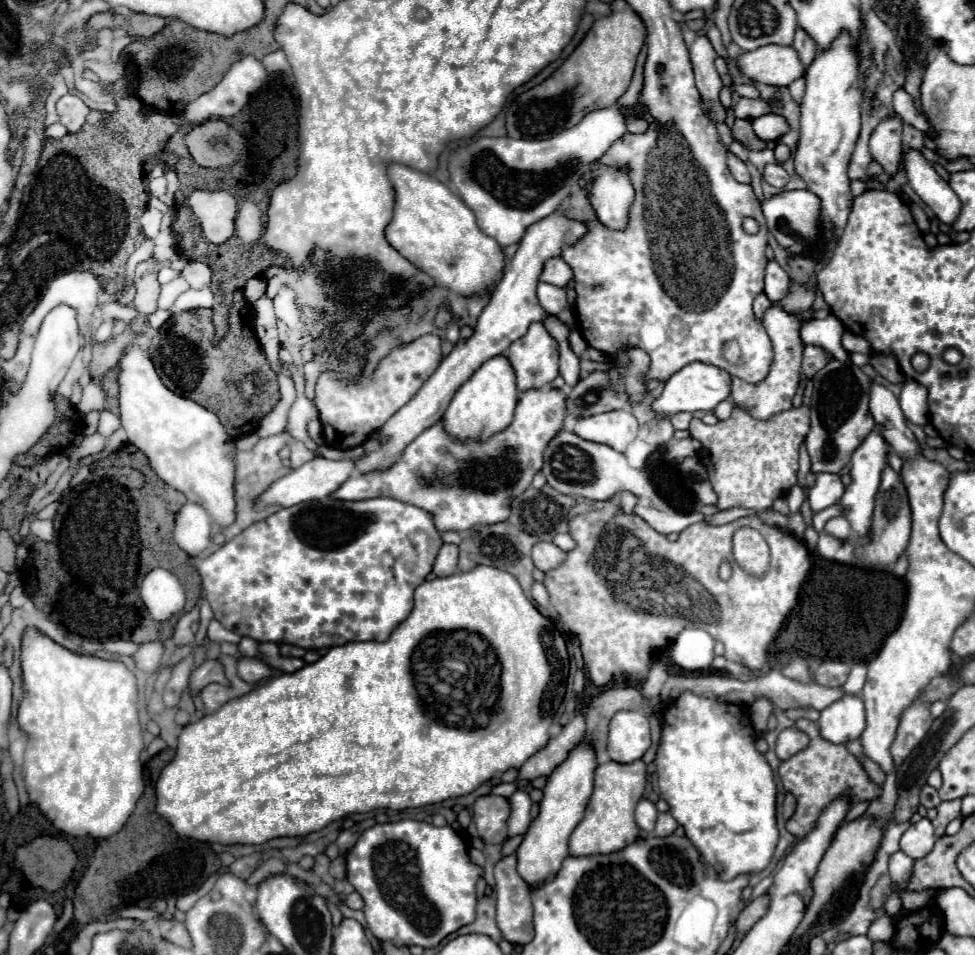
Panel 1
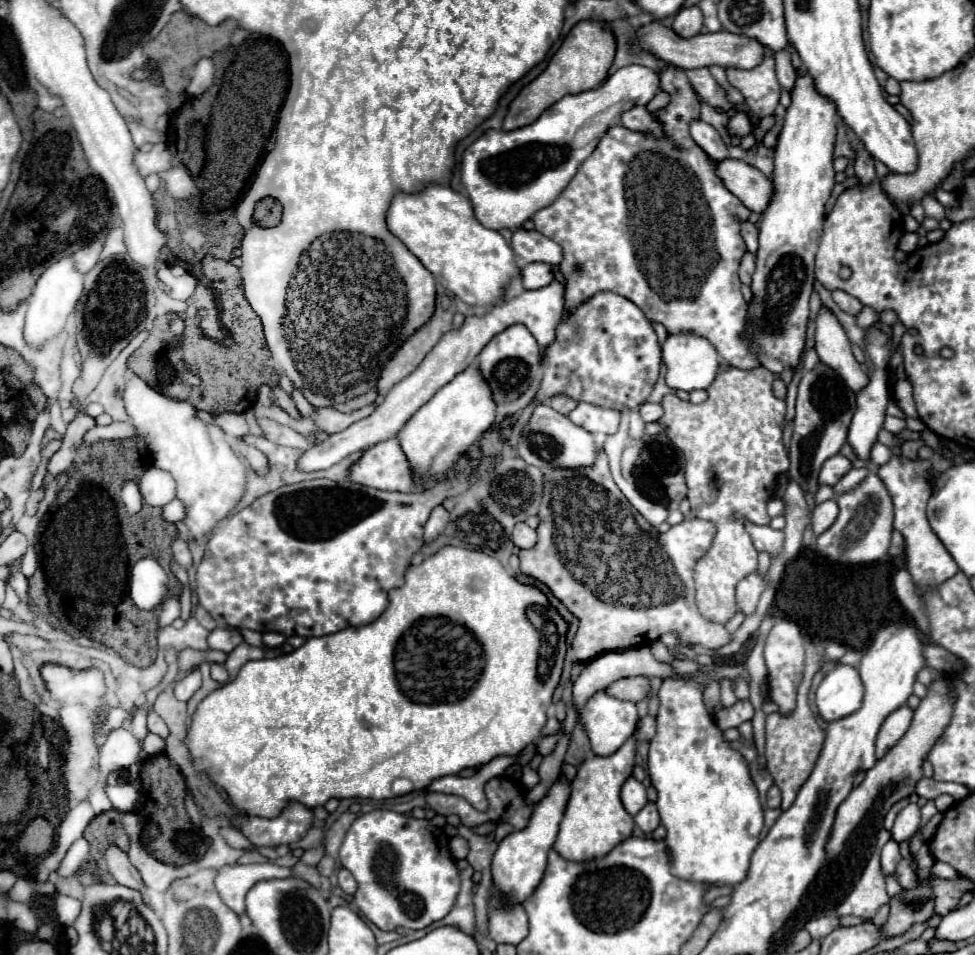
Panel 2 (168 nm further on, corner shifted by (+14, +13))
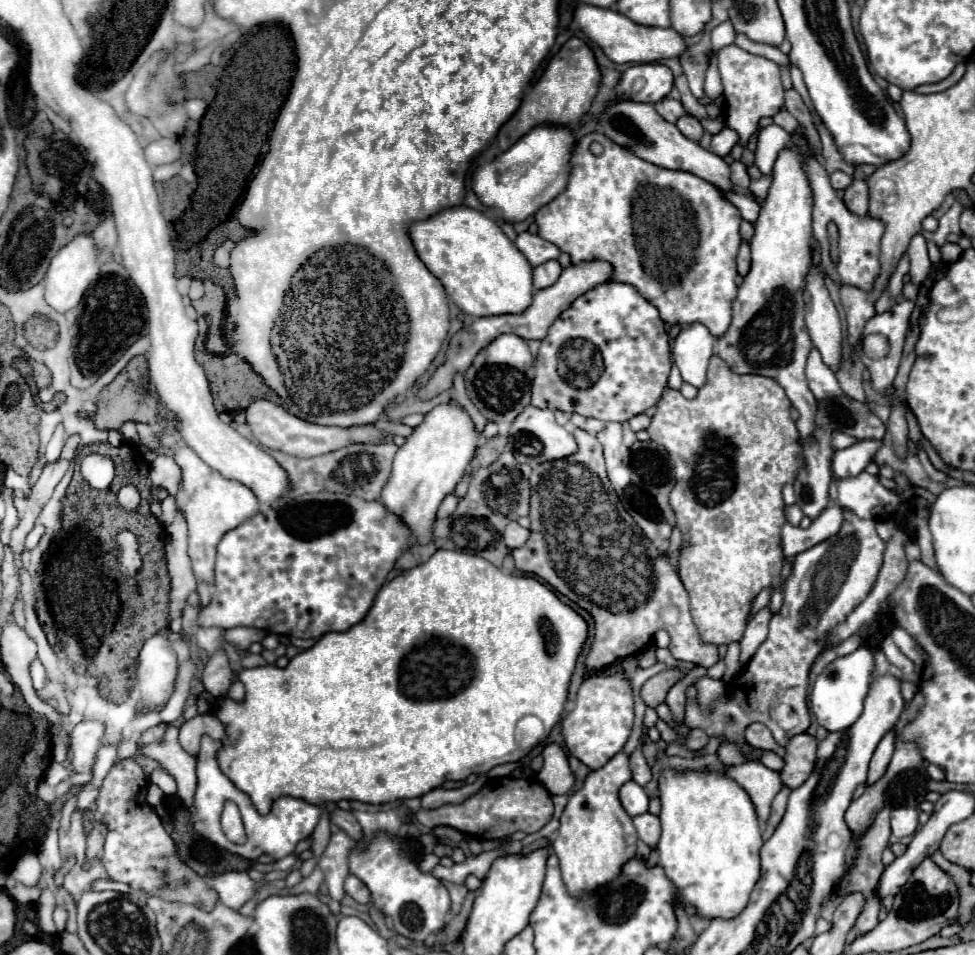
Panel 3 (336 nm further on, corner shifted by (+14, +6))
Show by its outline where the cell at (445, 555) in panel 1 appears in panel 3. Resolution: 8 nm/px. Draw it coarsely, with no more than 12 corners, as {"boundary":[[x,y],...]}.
{"boundary":[[453,494],[441,502],[437,520],[449,518],[459,504]]}

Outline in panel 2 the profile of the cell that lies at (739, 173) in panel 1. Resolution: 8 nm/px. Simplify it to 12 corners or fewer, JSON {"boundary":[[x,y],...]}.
{"boundary":[[691,121],[689,133],[711,159],[729,157],[709,123]]}

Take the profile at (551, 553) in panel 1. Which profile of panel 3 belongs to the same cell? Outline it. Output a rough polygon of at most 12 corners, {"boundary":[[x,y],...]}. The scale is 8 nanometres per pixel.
{"boundary":[[509,522],[503,542],[509,550],[525,546],[529,530]]}

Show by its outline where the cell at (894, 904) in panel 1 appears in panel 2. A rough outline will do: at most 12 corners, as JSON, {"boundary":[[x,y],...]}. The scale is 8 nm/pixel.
{"boundary":[[893,839],[885,843],[881,867],[885,875],[895,873],[901,861],[899,845]]}

